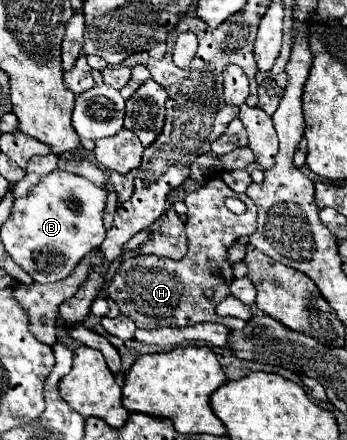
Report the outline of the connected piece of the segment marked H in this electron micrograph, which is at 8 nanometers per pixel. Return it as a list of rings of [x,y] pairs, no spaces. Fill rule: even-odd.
[[[209,179],[199,191],[193,191],[185,197],[187,203],[187,237],[189,237],[189,253],[175,261],[155,255],[137,255],[129,253],[121,267],[117,269],[113,281],[107,287],[107,293],[119,305],[121,313],[131,317],[137,327],[157,329],[157,327],[187,327],[199,321],[217,321],[227,325],[229,329],[241,329],[245,325],[237,325],[237,319],[217,317],[215,307],[221,299],[231,295],[233,263],[229,261],[229,247],[241,237],[251,235],[257,229],[257,207],[243,193],[237,195],[221,179]],[[239,197],[247,205],[247,213],[235,215],[227,209],[225,199]],[[209,287],[215,291],[213,299],[203,295],[203,289]]]

